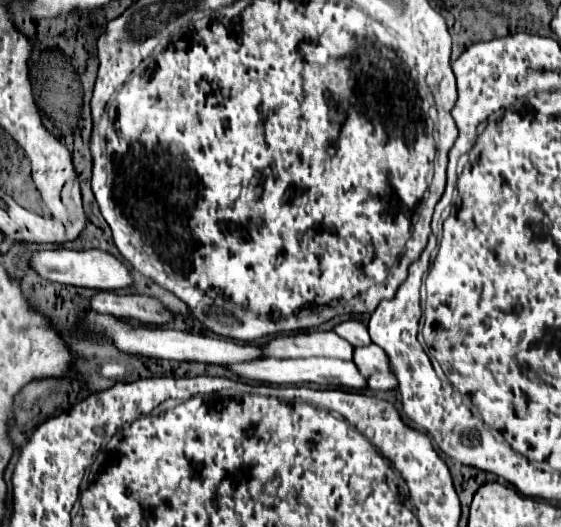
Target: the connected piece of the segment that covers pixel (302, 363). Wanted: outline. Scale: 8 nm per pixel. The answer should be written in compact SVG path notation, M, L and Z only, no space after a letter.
M254 359L254 361L244 361L244 363L230 363L224 367L238 377L244 377L250 381L262 381L270 385L314 383L320 387L344 387L344 389L366 387L366 381L358 373L356 365L352 361L340 361L340 359Z

